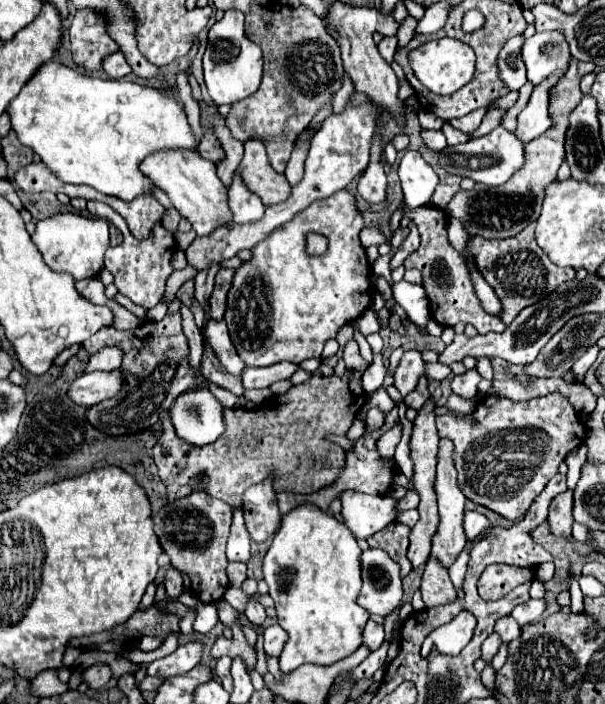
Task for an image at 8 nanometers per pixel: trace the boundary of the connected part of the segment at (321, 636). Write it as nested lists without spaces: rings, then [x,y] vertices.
[[[299,505],[287,513],[281,521],[279,531],[271,543],[271,549],[263,561],[263,575],[269,585],[269,595],[275,601],[277,623],[287,631],[289,639],[279,655],[279,669],[287,675],[301,667],[303,663],[333,665],[361,647],[363,629],[369,619],[369,613],[355,603],[361,589],[361,549],[353,533],[335,517],[319,511],[317,507]]]

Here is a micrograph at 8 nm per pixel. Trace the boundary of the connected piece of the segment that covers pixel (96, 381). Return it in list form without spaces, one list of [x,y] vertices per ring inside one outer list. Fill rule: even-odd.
[[[119,369],[111,373],[101,373],[101,371],[85,373],[69,385],[67,397],[81,407],[93,407],[93,403],[101,403],[101,399],[117,395],[121,385],[123,385],[123,375]]]

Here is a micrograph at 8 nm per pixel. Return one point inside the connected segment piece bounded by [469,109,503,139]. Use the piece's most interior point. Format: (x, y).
(493, 118)

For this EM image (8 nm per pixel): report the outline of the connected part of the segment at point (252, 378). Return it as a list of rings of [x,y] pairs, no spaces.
[[[281,361],[269,367],[247,367],[245,375],[241,375],[243,379],[243,387],[245,389],[263,389],[263,387],[271,387],[275,381],[281,379],[291,379],[291,375],[299,369],[297,363],[289,363],[289,361]]]

